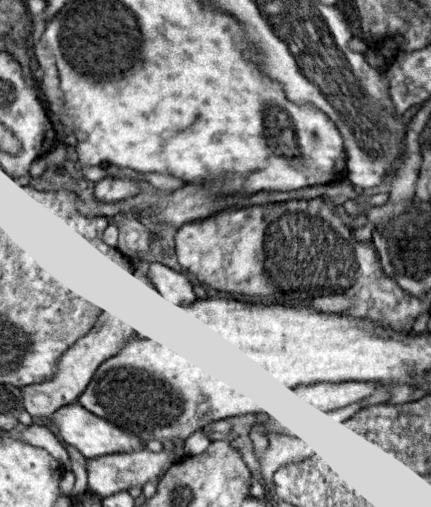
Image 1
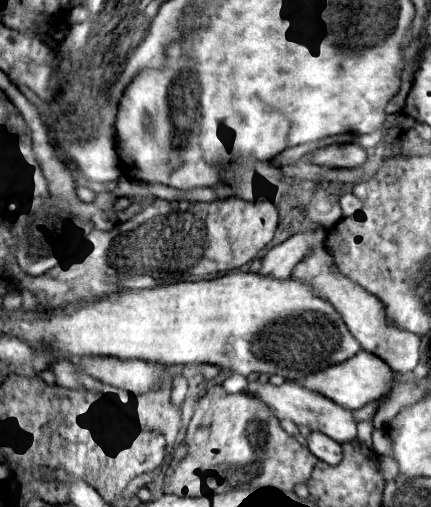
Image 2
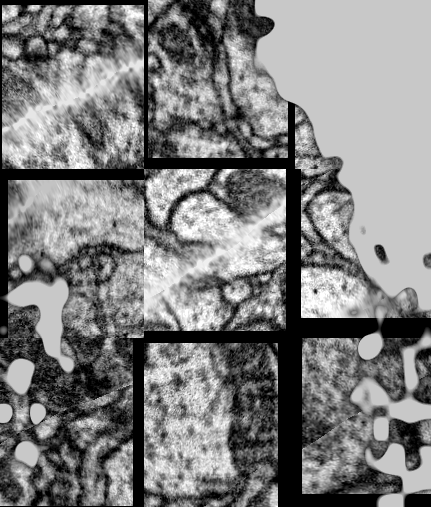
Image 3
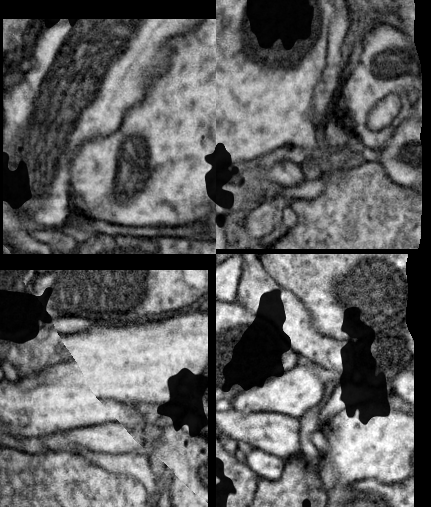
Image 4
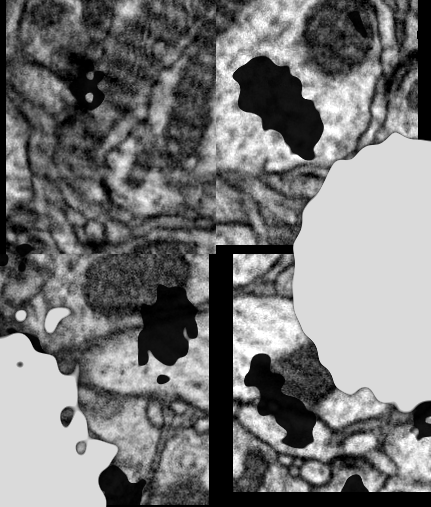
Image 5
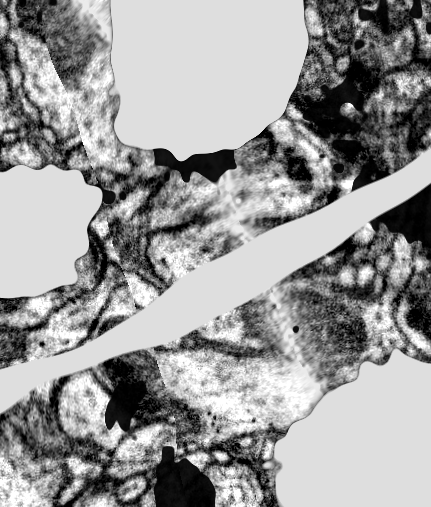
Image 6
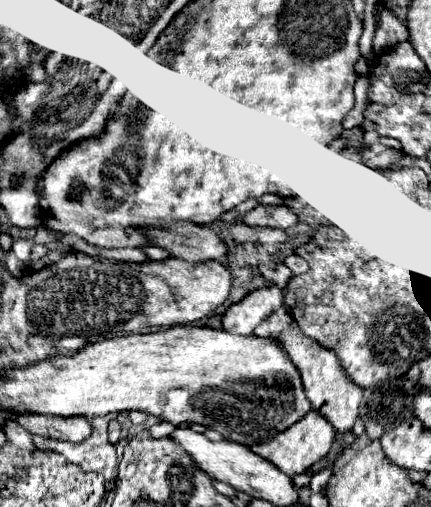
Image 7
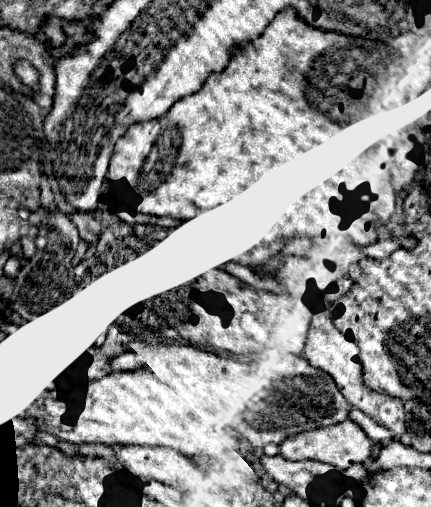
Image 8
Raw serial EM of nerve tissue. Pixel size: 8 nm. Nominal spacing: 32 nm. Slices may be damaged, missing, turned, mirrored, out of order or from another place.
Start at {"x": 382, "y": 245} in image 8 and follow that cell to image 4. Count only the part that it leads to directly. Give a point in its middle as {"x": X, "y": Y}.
{"x": 307, "y": 190}

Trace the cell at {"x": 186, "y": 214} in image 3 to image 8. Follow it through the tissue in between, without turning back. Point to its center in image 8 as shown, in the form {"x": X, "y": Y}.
{"x": 343, "y": 445}

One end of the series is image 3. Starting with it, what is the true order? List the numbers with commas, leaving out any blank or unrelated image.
3, 5, 6, 7, 2, 1, 4, 8

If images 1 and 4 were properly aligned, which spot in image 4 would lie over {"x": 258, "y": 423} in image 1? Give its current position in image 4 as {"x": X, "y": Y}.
{"x": 135, "y": 414}

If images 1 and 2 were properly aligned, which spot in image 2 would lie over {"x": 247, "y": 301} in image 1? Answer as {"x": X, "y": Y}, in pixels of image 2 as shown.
{"x": 213, "y": 279}

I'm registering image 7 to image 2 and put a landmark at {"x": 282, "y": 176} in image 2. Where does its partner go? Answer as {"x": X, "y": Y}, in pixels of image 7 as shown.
{"x": 224, "y": 239}

